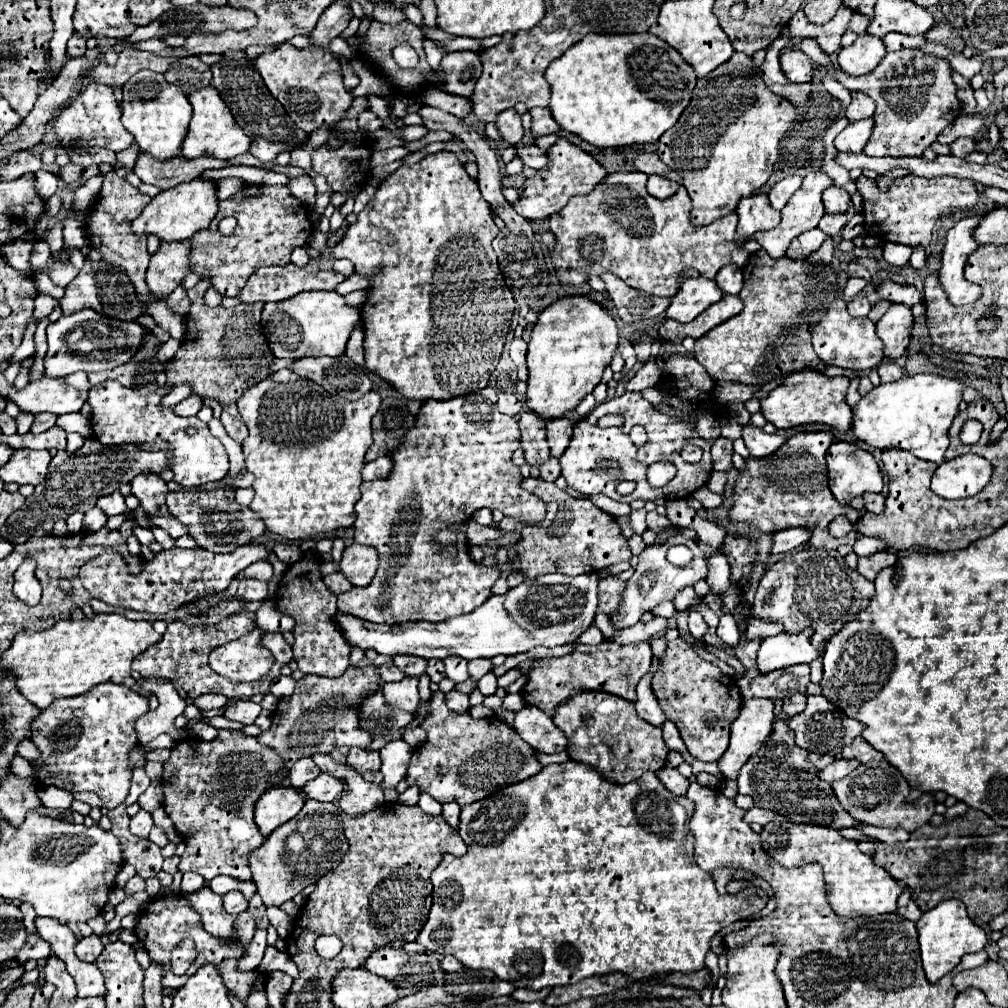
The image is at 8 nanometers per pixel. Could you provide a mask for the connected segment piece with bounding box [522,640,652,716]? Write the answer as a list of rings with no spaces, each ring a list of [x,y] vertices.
[[[604,640],[598,646],[580,644],[572,654],[562,658],[536,660],[532,674],[522,690],[526,704],[538,706],[548,716],[554,714],[554,706],[568,700],[580,690],[604,690],[626,700],[636,700],[636,684],[648,672],[652,662],[652,650],[648,642],[620,646],[616,642]]]

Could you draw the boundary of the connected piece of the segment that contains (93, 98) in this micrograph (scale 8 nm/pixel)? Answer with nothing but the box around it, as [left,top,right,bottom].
[52,82,134,152]

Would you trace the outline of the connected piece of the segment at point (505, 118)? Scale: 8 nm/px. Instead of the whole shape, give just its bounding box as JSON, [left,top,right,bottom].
[496,108,524,146]

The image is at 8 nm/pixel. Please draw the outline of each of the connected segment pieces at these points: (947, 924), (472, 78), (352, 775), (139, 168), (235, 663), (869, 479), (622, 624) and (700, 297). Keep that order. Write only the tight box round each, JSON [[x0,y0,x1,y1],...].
[[916,900,988,982],[440,50,482,98],[312,754,384,816],[134,154,230,190],[210,630,274,682],[826,440,884,504],[610,536,708,628],[666,276,724,324]]

